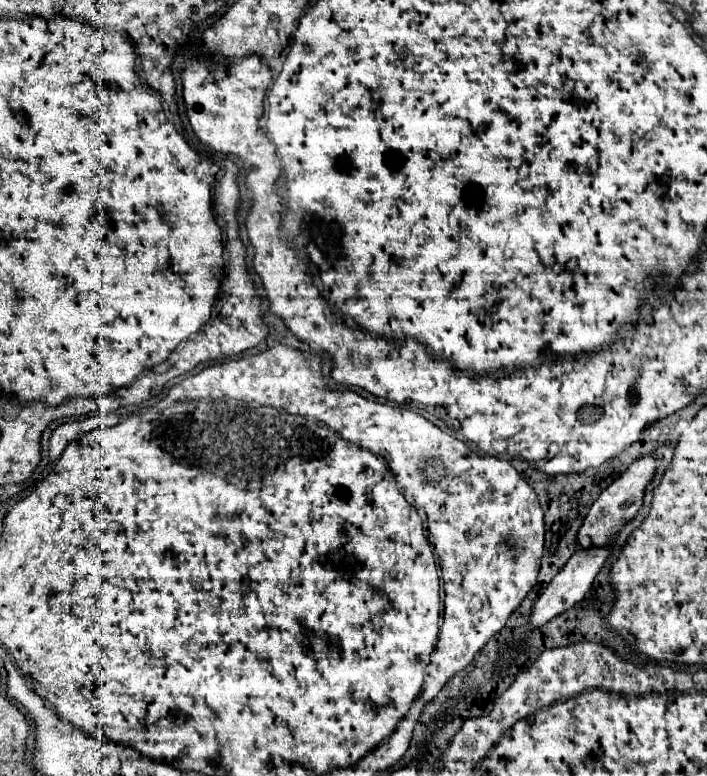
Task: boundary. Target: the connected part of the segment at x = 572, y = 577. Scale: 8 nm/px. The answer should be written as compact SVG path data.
M610 546L578 550L578 552L568 560L568 564L554 576L554 580L546 586L546 590L538 596L538 600L534 602L534 608L532 608L532 614L530 614L530 626L532 626L532 628L544 626L548 620L556 618L558 614L570 610L570 608L576 606L578 602L582 602L582 600L586 598L586 594L590 592L592 582L594 582L596 574L600 572L600 568L604 566L604 562L606 562L608 556L610 556Z

